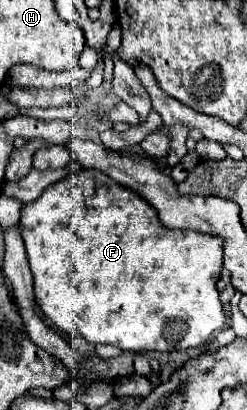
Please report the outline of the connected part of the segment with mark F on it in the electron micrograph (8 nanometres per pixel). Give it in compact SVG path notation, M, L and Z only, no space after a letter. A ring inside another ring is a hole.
M83 169L81 173L73 173L65 177L63 181L47 187L39 199L23 205L19 227L21 227L21 235L25 241L25 253L29 259L29 267L33 273L35 303L39 305L39 309L45 313L45 317L51 323L55 323L67 333L73 333L73 335L79 333L85 341L93 345L99 345L99 343L117 345L123 351L141 351L141 349L183 351L191 347L203 347L205 343L209 343L213 333L225 327L227 317L225 317L223 303L221 303L219 289L217 289L217 281L223 269L223 239L217 235L205 235L205 233L195 233L195 231L185 231L185 229L167 229L159 221L157 211L143 197L139 197L139 193L117 185L99 169Z

